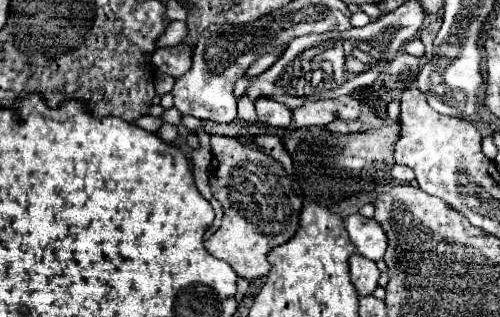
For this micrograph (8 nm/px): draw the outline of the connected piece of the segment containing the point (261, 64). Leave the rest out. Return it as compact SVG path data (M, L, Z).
M262 55L250 69L248 69L248 77L254 77L254 75L260 75L260 73L264 73L274 61L278 59L278 55Z

